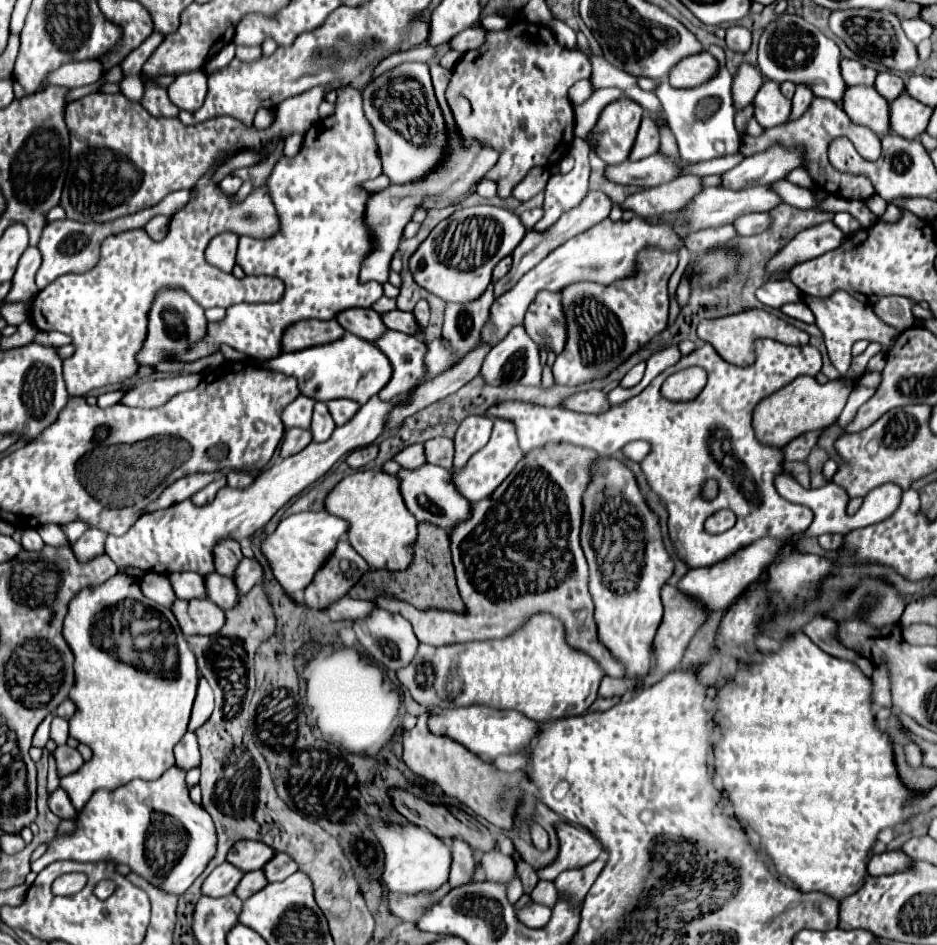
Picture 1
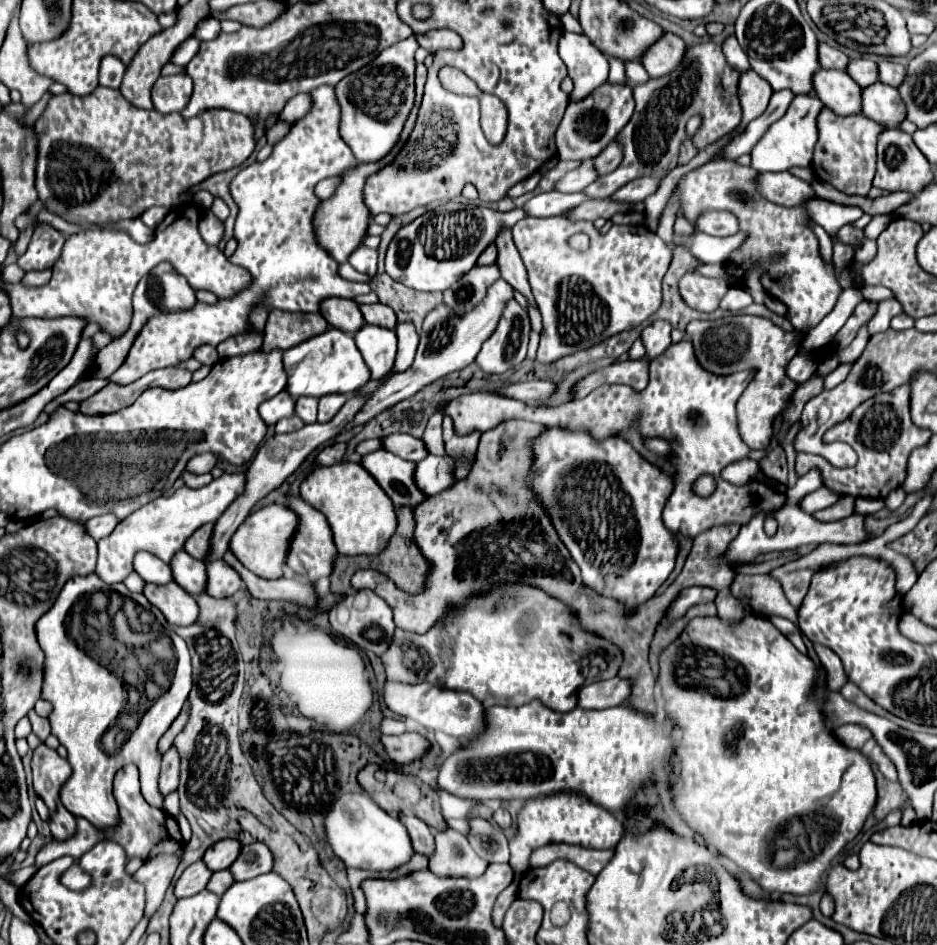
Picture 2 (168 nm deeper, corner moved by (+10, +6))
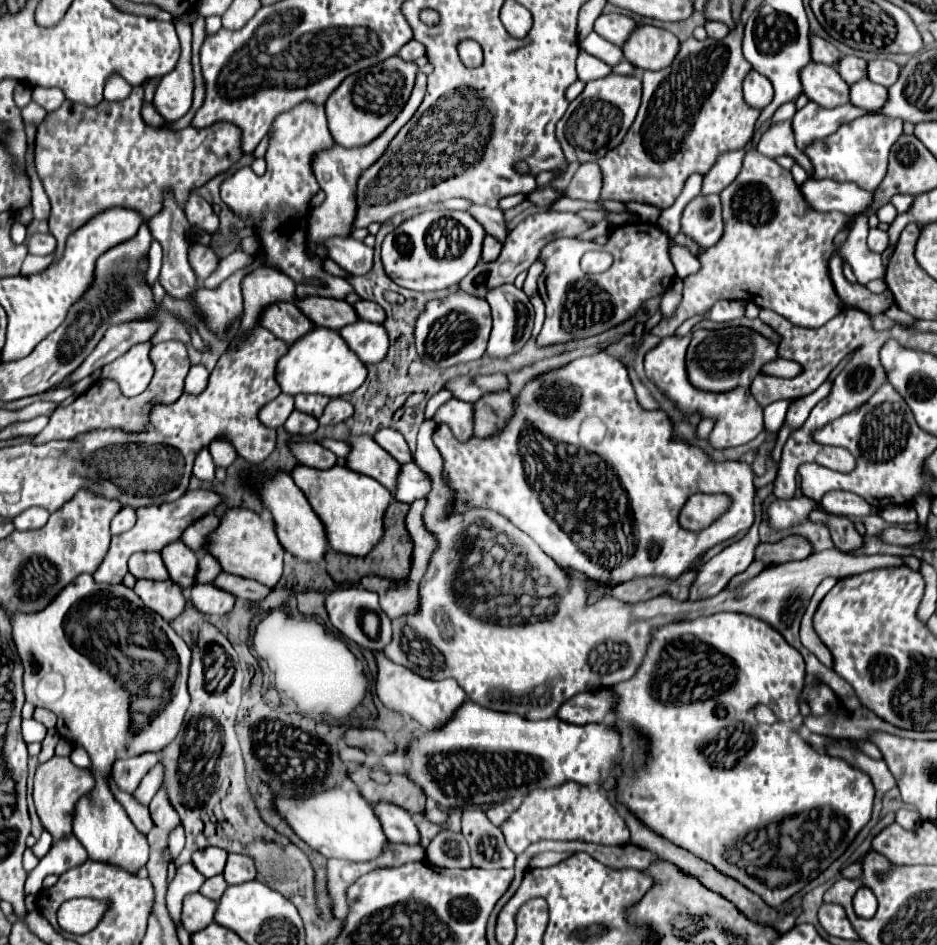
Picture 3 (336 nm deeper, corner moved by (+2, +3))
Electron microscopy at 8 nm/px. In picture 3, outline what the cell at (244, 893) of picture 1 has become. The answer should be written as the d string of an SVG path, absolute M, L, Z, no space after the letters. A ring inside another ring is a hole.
M223 874L221 876L213 876L213 878L207 878L205 880L205 884L201 886L201 894L203 896L207 896L207 898L211 898L211 900L219 900L221 896L223 896L223 892L225 892L225 888L227 888L229 884L225 882L225 878L223 878Z

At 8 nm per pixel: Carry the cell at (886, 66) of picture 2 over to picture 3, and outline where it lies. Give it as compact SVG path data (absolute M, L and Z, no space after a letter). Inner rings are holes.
M871 60L867 66L869 72L869 80L881 86L893 86L895 78L899 78L899 66L891 60Z

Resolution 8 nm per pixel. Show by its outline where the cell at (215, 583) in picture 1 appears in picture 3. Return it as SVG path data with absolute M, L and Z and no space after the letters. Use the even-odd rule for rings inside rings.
M173 542L163 548L161 556L169 570L169 578L183 590L191 590L191 586L195 586L195 574L199 566L197 554L183 542Z

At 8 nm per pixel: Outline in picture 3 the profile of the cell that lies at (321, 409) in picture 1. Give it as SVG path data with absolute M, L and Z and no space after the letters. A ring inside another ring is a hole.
M297 394L295 396L295 408L299 412L305 412L305 414L311 414L315 418L319 418L327 406L327 398L325 396L319 396L319 394Z

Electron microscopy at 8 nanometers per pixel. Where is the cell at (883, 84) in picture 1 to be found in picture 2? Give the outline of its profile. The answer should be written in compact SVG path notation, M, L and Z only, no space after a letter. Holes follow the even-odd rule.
M853 59L853 61L849 61L845 71L849 73L849 77L855 83L859 83L859 87L867 87L867 85L877 81L875 79L875 67L877 67L877 63L871 59Z

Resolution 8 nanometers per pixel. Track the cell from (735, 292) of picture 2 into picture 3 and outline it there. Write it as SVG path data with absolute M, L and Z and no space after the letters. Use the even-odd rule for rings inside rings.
M721 300L717 302L711 312L709 318L715 322L727 322L727 320L735 320L735 318L743 318L745 316L745 302L739 300Z

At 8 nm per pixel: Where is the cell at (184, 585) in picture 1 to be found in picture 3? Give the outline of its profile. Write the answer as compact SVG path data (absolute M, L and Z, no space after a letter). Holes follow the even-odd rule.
M137 552L129 558L129 572L141 580L167 580L167 568L163 564L163 558L159 552Z

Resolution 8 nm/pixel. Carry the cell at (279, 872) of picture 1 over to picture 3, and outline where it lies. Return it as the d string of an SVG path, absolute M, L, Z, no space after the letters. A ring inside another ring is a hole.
M229 854L223 876L225 876L227 884L243 884L249 880L255 880L255 876L257 876L255 860L247 854Z

